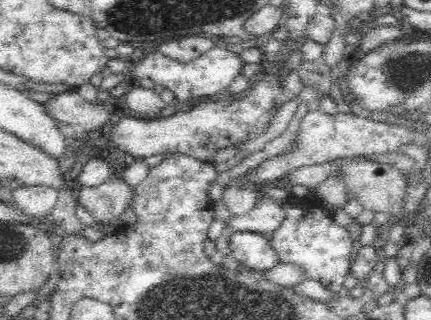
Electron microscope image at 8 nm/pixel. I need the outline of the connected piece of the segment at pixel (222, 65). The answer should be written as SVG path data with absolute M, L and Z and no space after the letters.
M217 44L212 46L204 55L188 63L180 63L170 59L157 49L155 52L144 55L137 63L128 64L127 80L130 83L138 83L141 79L148 78L156 85L161 85L164 89L172 91L178 101L189 101L193 104L200 98L217 96L222 93L222 90L228 89L234 79L240 75L244 64L239 54L233 53L226 47L218 47Z

